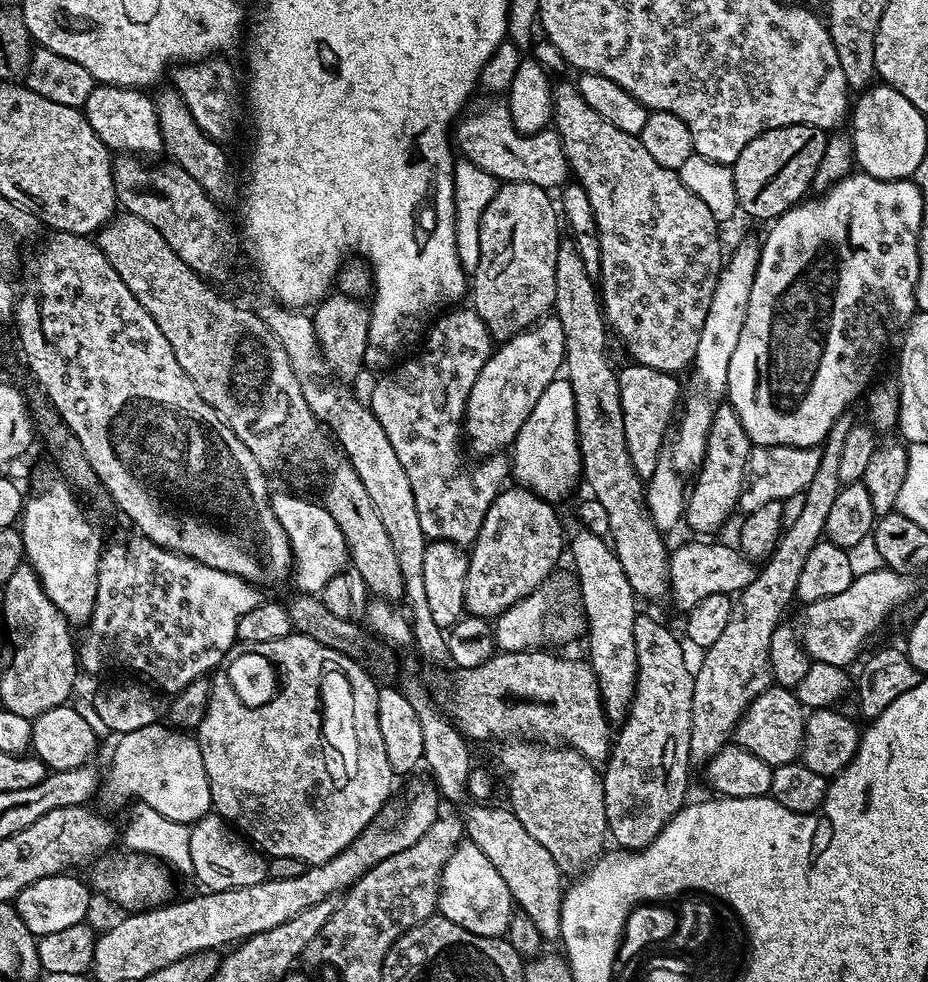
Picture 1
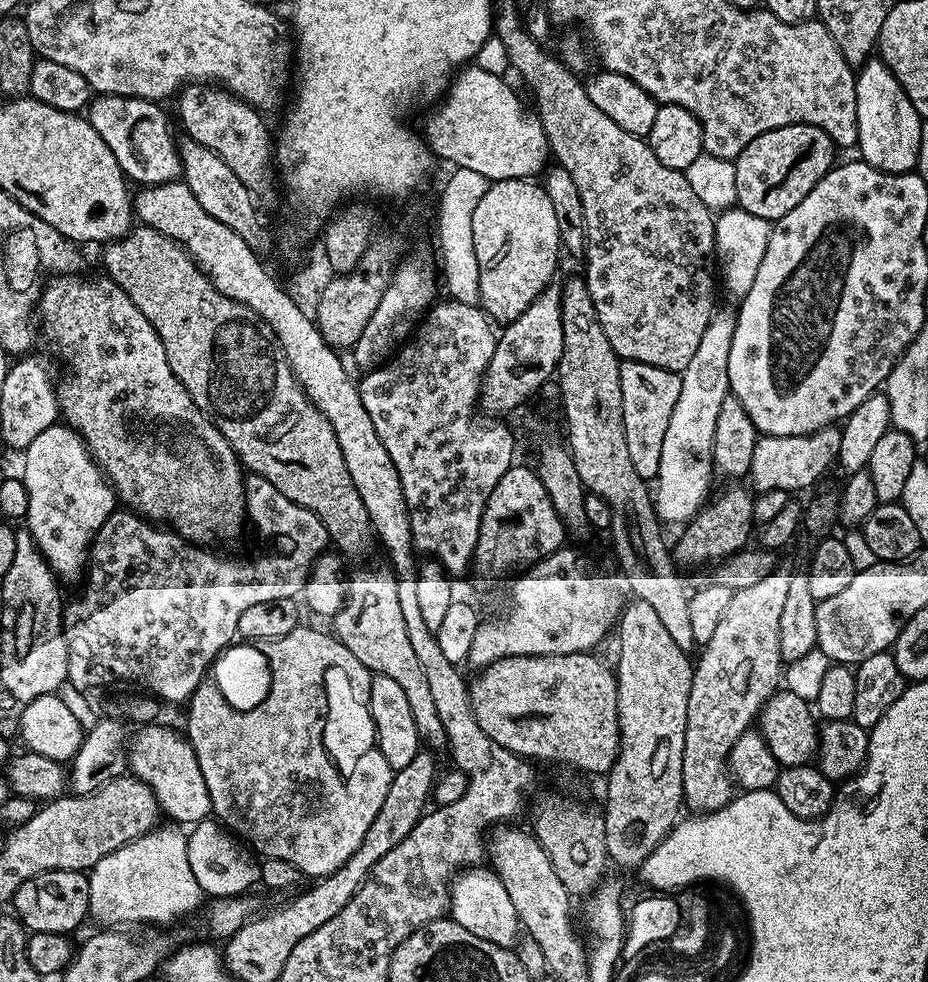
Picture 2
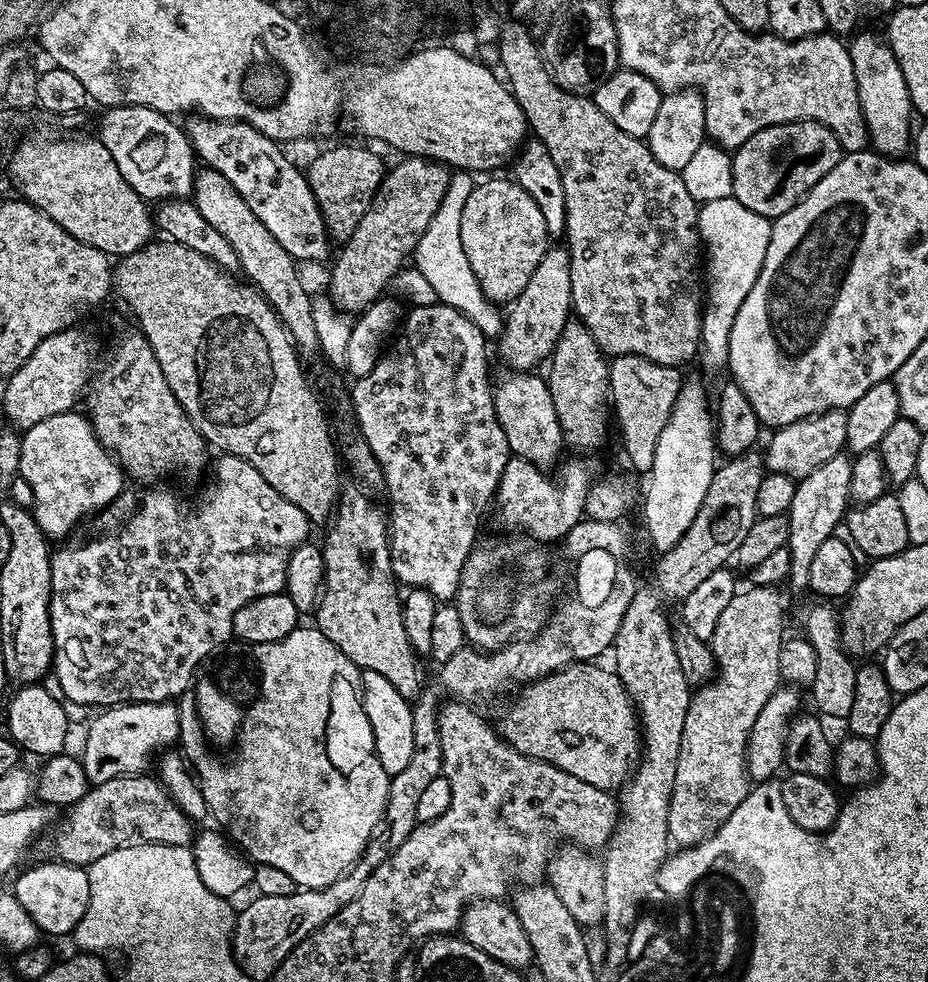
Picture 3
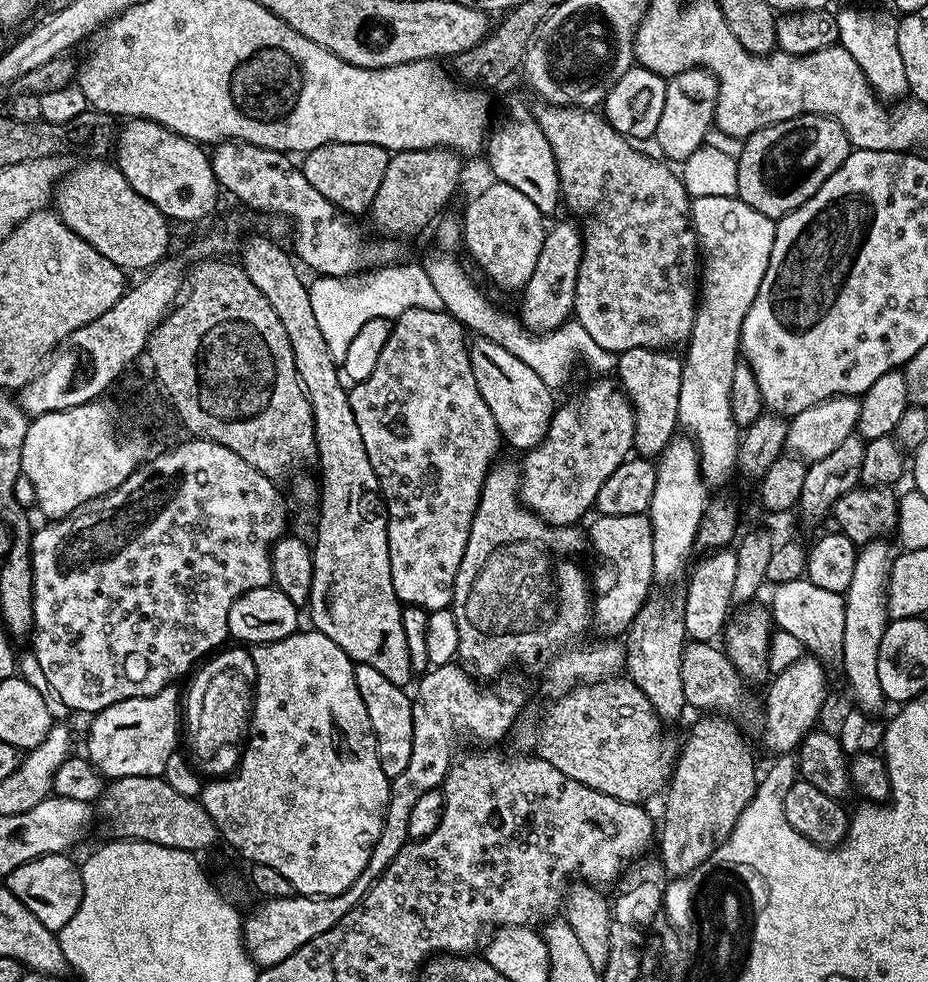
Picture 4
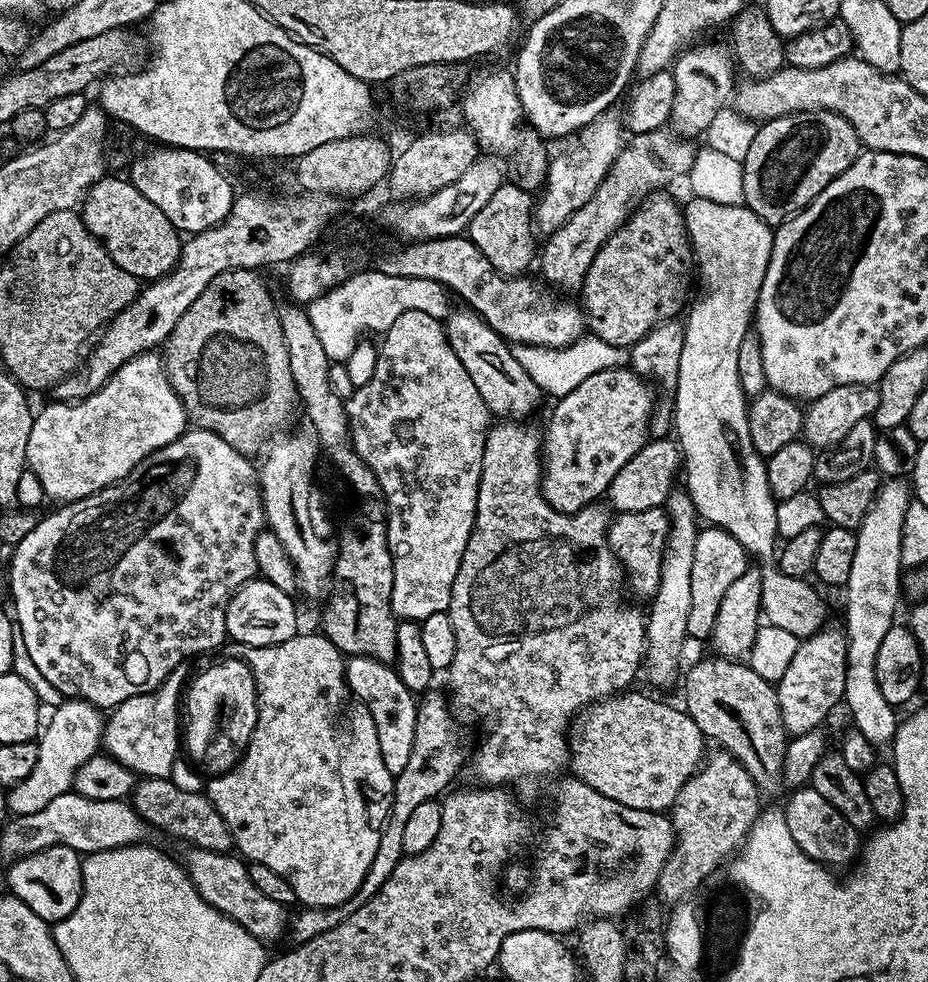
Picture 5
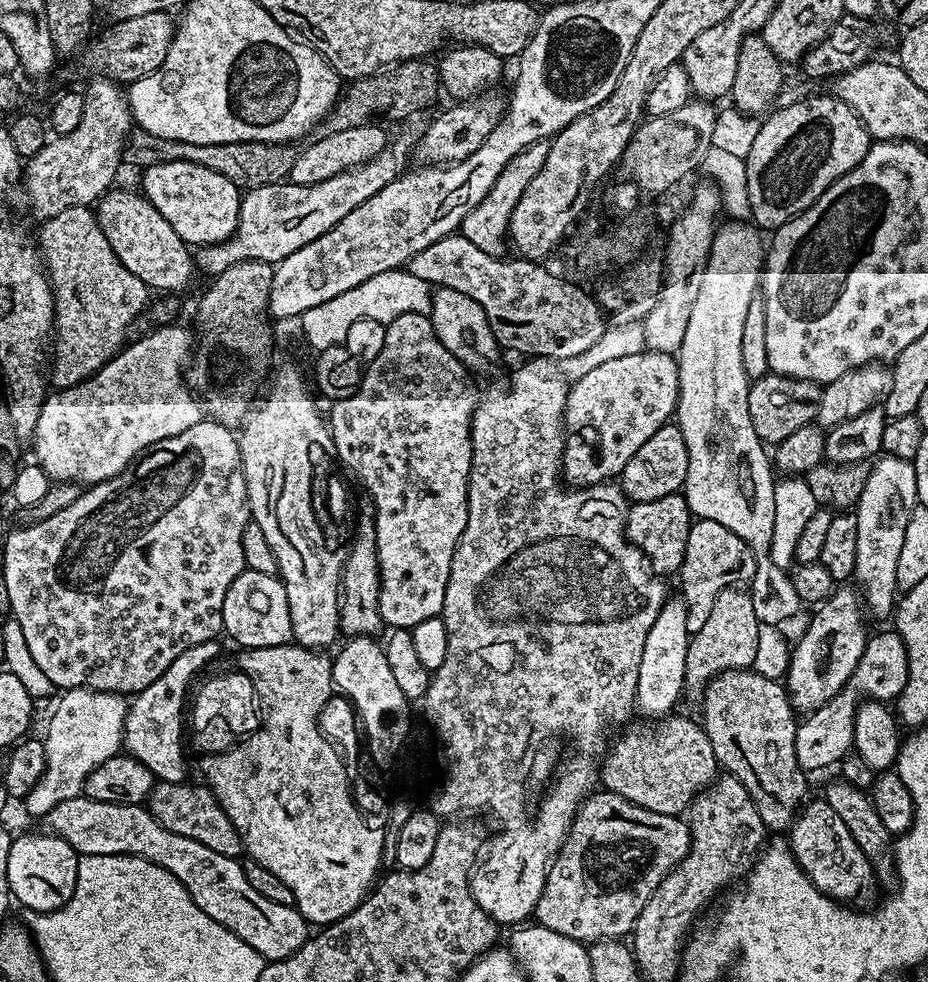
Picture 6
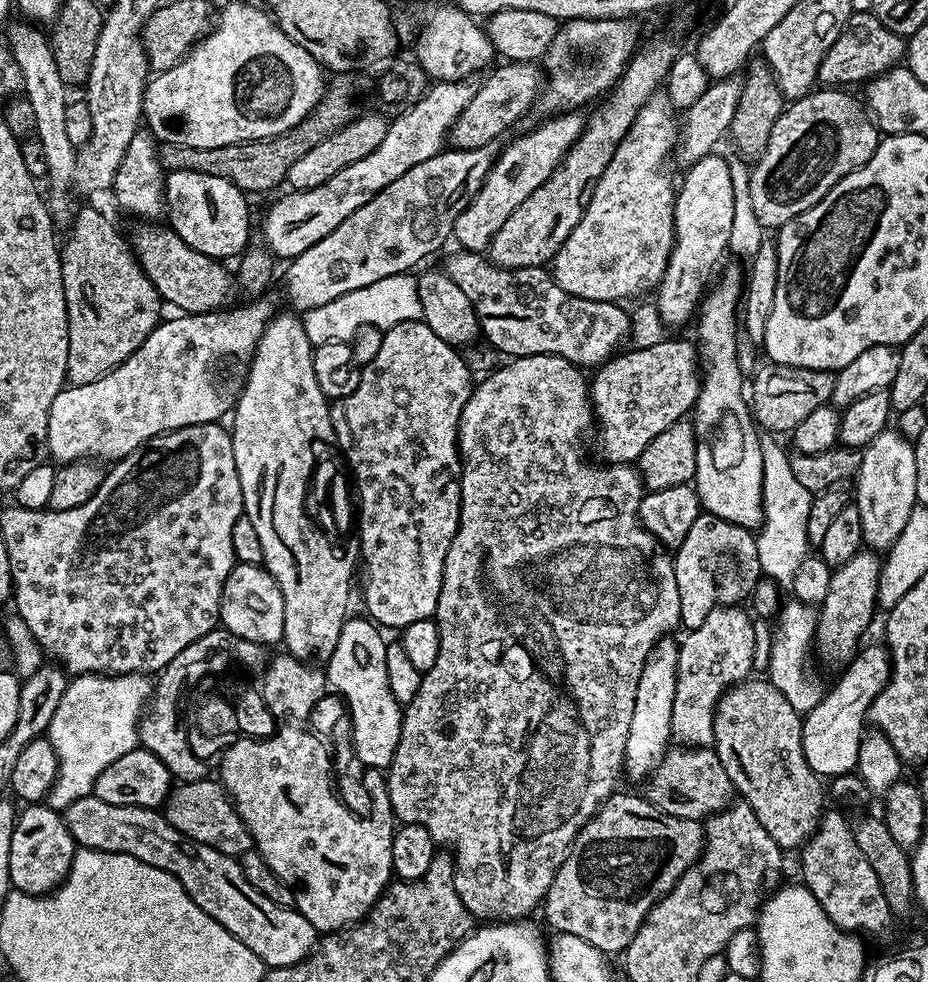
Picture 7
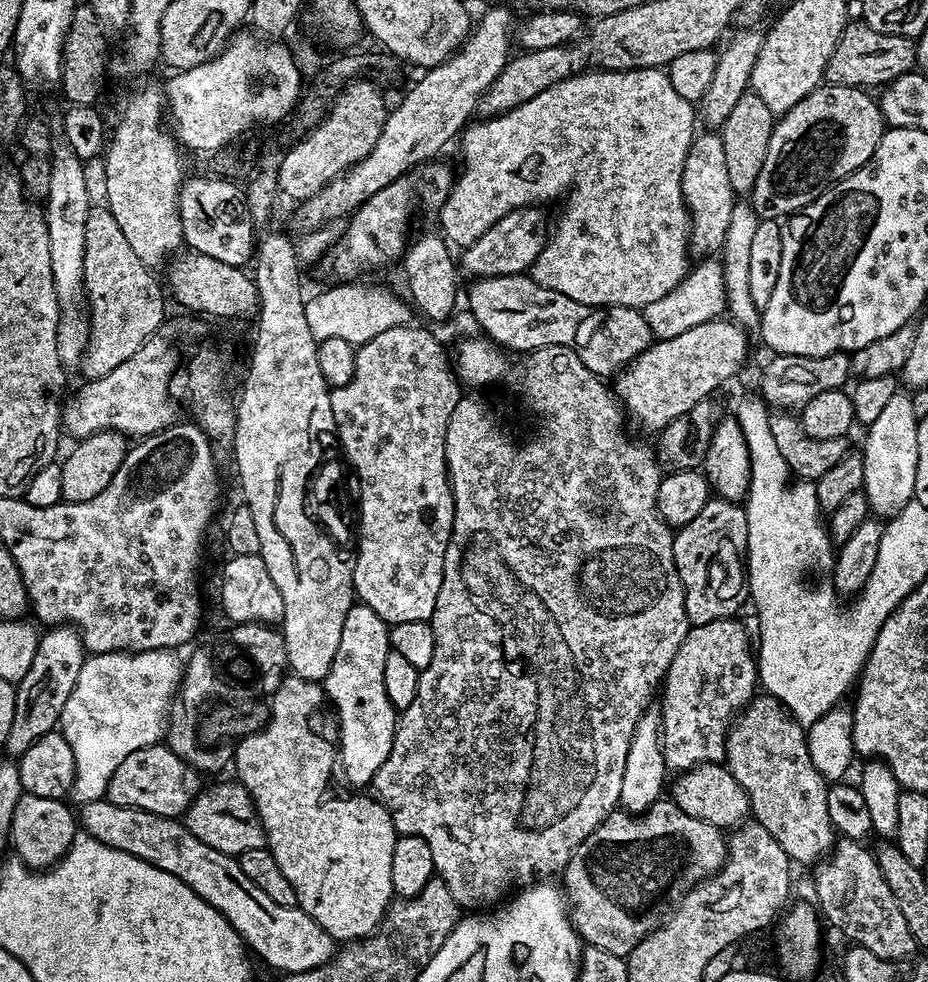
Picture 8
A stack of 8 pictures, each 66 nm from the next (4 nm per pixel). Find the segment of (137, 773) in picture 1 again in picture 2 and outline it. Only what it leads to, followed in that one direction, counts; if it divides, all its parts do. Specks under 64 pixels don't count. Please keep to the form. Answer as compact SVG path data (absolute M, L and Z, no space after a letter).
M156 722L143 725L133 740L131 737L126 752L129 771L136 779L150 786L161 811L174 819L171 821L184 826L200 823L211 815L212 803L197 755L185 735L158 725Z

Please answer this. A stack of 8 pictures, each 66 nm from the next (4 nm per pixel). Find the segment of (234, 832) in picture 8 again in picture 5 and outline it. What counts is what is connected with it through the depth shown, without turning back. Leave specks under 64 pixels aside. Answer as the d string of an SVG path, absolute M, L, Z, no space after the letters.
M144 778L137 783L133 790L130 803L136 809L149 829L165 832L176 840L181 840L181 845L194 848L205 848L211 852L231 853L234 845L230 826L222 822L222 814L214 810L203 791L191 792L188 788L179 788L172 778Z

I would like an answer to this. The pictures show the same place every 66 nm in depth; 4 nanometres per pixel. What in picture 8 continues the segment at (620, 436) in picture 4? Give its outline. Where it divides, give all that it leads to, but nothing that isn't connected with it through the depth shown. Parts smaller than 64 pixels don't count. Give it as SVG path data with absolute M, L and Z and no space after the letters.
M717 318L696 325L684 334L675 335L669 340L656 340L645 352L638 354L626 367L621 368L614 377L614 391L624 406L624 411L632 416L652 434L659 433L674 418L686 416L698 402L709 399L724 383L731 381L749 359L749 333L731 318Z

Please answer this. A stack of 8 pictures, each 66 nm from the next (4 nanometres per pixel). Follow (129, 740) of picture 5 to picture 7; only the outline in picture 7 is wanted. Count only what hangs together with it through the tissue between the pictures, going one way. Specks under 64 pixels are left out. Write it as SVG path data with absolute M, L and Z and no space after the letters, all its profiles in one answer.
M222 626L216 627L214 630L210 630L210 634L202 634L202 638L198 638L198 642L190 642L190 646L186 646L186 650L182 650L182 654L178 654L178 658L174 658L169 664L164 667L164 669L159 673L159 676L155 679L154 687L152 689L152 699L148 701L146 705L146 711L143 716L140 717L140 738L139 743L144 747L146 750L150 750L154 755L156 755L158 758L162 758L162 762L165 766L168 767L170 771L172 771L173 777L177 781L180 782L187 782L190 780L202 780L205 779L209 775L208 768L206 765L204 765L204 760L202 757L199 756L198 753L195 752L194 749L192 749L193 741L190 739L188 741L188 736L186 733L184 733L184 728L182 725L180 725L180 699L184 696L184 691L187 690L188 684L196 684L199 682L200 679L203 678L203 676L208 676L211 674L211 672L216 672L219 670L219 668L228 668L231 666L232 663L241 664L244 668L249 668L250 671L256 672L256 674L263 673L264 669L268 666L268 661L270 659L270 652L265 645L259 644L258 642L250 642L246 638L238 638L235 636L234 633L226 631L226 629Z

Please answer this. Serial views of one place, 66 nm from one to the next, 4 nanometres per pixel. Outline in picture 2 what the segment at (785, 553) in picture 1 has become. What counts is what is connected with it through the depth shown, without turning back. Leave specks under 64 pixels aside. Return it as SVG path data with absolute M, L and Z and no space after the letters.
M777 566L774 571L749 588L733 591L730 606L722 614L722 622L714 629L710 642L703 645L700 661L692 669L690 702L686 706L686 746L682 746L683 807L692 814L717 812L729 804L734 795L732 773L728 771L728 755L742 734L753 727L766 701L781 687L782 661L778 646L779 620L790 590L792 572Z

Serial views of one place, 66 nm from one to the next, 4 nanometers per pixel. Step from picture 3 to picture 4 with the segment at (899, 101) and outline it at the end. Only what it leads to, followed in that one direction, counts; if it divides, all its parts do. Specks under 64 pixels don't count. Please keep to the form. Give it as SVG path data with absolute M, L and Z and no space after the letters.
M844 8L837 16L834 16L834 25L838 30L839 45L847 50L847 53L854 58L854 62L858 62L859 69L866 76L873 91L881 99L896 100L908 92L908 83L902 54L898 51L899 19L895 13L888 12L864 8Z

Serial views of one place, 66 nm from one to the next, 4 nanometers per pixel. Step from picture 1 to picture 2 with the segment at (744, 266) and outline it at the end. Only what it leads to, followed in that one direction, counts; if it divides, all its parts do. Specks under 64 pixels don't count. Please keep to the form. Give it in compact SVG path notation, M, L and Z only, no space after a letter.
M718 310L713 313L705 333L694 352L686 370L681 373L681 393L677 405L670 414L666 426L665 441L662 442L661 463L653 495L656 515L661 523L686 524L707 501L710 478L713 479L713 444L715 419L723 399L730 394L729 354L736 329L733 313Z

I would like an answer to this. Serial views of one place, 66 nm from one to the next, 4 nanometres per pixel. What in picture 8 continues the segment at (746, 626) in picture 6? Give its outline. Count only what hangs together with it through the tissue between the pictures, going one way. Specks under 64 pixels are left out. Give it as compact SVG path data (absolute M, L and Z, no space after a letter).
M729 618L689 627L682 646L678 646L678 654L674 654L668 673L663 678L664 697L658 700L661 712L660 745L667 767L672 770L676 768L677 773L687 772L689 768L698 768L702 764L721 763L732 721L757 695L758 673L754 648L748 645L748 632L738 621Z

